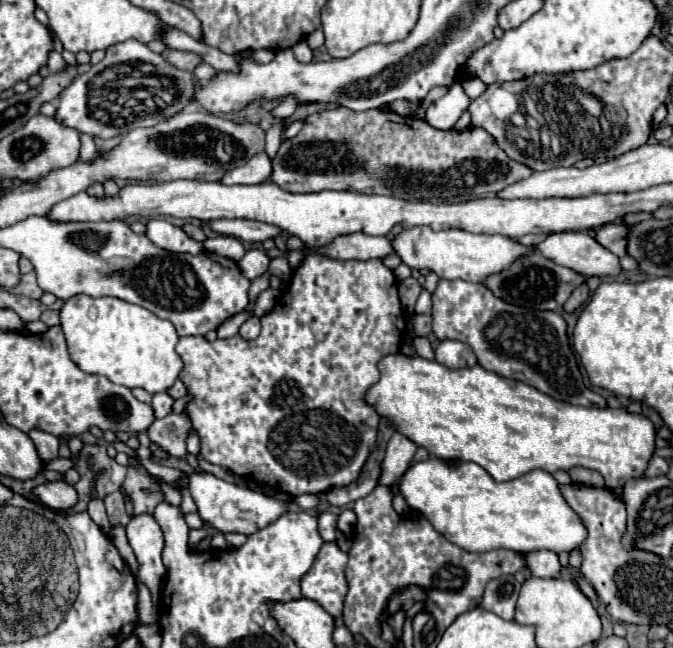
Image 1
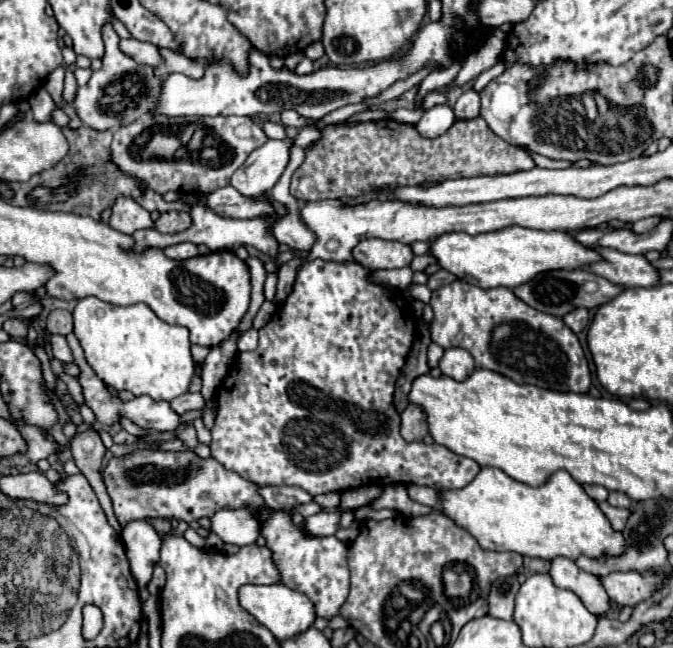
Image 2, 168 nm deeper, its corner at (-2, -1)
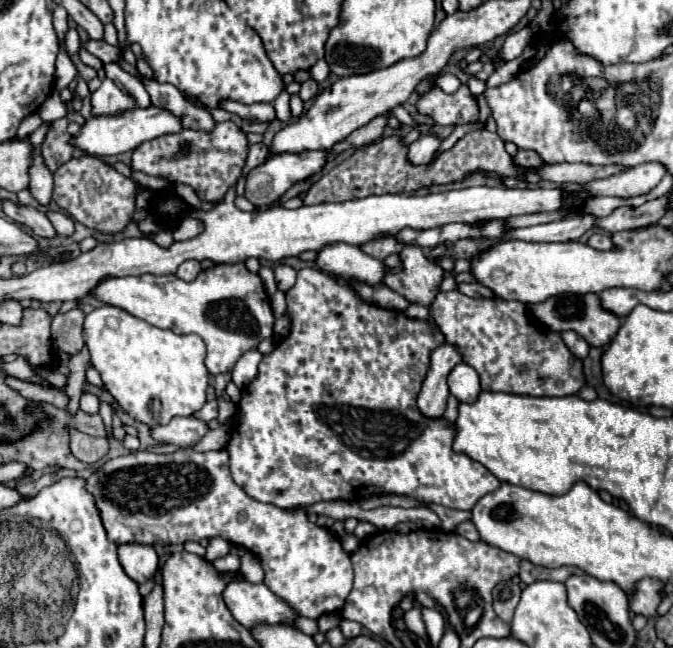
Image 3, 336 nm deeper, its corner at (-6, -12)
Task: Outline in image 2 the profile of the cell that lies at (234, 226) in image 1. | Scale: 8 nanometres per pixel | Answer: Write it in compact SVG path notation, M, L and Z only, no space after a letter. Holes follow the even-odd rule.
M289 213L287 217L273 223L273 234L280 244L286 244L301 251L301 253L309 253L313 243L315 243L315 235L303 227L303 223L297 219L295 213Z

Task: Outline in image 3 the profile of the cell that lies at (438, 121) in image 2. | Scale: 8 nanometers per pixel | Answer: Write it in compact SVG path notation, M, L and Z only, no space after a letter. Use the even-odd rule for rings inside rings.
M423 134L409 146L409 162L427 164L433 160L437 148L441 146L441 138L435 134Z

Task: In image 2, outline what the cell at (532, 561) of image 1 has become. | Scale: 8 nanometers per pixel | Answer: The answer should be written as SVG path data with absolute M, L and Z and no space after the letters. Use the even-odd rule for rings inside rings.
M555 557L551 561L549 575L557 587L573 591L595 617L603 617L611 609L611 599L601 583L601 577L585 573L575 565L575 561L567 557Z

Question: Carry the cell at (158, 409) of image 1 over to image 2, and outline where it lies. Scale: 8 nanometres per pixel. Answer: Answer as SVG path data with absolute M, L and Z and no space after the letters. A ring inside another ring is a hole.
M185 393L179 395L177 399L171 401L171 407L177 413L187 413L187 411L195 411L195 409L203 409L205 407L205 399L201 393Z

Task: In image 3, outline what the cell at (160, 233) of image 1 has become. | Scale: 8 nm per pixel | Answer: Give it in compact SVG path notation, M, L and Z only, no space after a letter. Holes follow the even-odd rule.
M185 260L185 262L177 268L175 276L177 276L177 278L181 278L181 280L191 282L191 280L195 280L195 278L197 278L197 274L199 274L199 272L201 272L201 264L199 264L197 260Z

